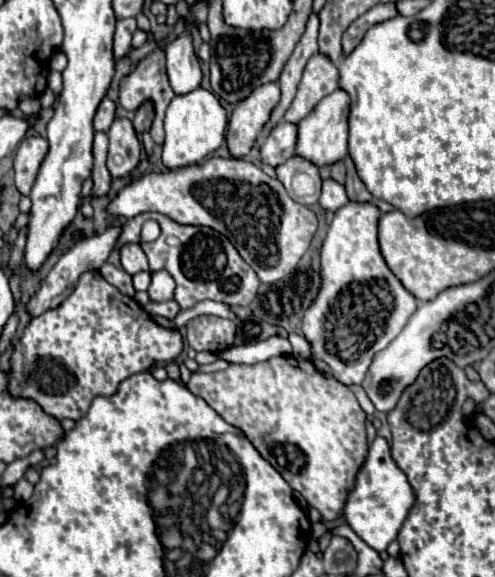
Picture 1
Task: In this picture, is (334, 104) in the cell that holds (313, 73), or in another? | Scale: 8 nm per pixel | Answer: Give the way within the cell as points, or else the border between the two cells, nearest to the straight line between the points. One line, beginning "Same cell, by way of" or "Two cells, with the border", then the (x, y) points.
Two cells, with the border (297, 125), (306, 116), (309, 116), (310, 112), (326, 96), (335, 92), (339, 87)

